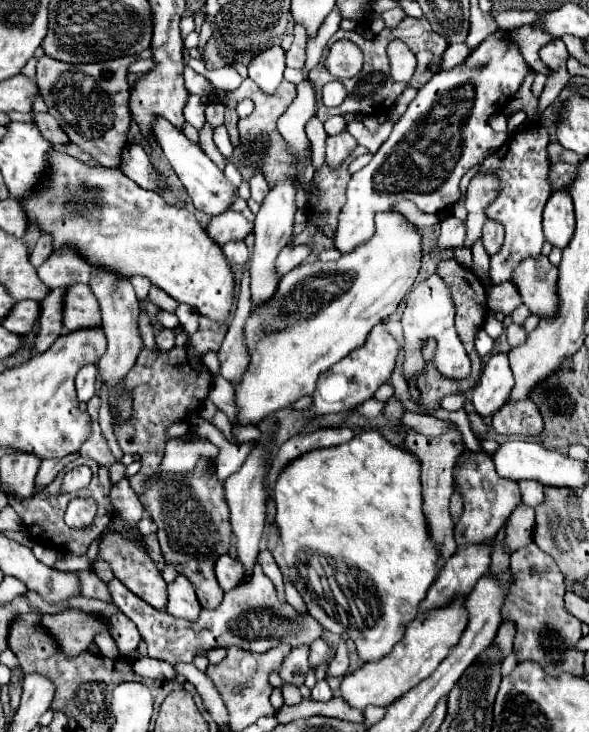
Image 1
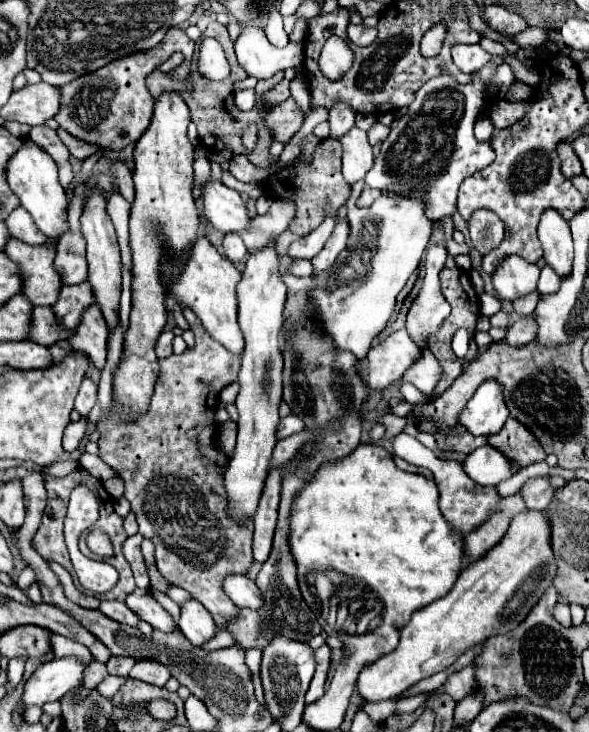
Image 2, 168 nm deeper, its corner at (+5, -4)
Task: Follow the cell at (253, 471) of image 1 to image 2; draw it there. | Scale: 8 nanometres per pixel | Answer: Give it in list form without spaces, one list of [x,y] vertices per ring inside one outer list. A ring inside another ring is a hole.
[[[274,243],[256,251],[248,263],[244,277],[238,285],[238,323],[242,327],[246,347],[242,353],[242,367],[238,375],[240,393],[236,397],[236,407],[240,413],[238,421],[238,443],[226,471],[226,491],[228,491],[228,513],[234,519],[252,519],[258,507],[258,499],[268,475],[270,455],[276,445],[276,427],[280,421],[278,405],[282,401],[282,353],[280,353],[280,329],[282,329],[282,309],[286,301],[286,285],[280,281],[278,255]]]

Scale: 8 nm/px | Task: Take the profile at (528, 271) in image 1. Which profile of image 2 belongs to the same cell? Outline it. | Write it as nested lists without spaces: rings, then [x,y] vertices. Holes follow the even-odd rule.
[[[510,255],[510,259],[504,259],[498,265],[498,271],[494,271],[492,283],[500,299],[512,301],[514,297],[534,291],[538,277],[540,269],[536,265],[524,261],[522,257]]]

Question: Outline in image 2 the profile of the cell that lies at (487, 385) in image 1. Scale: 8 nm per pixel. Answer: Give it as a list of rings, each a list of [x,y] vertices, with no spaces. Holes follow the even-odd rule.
[[[486,381],[478,387],[474,397],[466,403],[458,415],[458,423],[464,425],[472,435],[494,435],[502,429],[508,419],[508,407],[504,395],[494,381]]]

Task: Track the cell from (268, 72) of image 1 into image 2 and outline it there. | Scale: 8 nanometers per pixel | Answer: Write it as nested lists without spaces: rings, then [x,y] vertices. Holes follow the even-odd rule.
[[[256,25],[244,27],[234,49],[240,67],[256,79],[268,79],[276,71],[300,67],[304,61],[304,47],[300,43],[288,43],[284,49],[276,49]]]

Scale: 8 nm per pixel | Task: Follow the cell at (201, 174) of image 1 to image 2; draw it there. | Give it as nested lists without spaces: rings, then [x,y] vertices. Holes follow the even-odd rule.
[[[206,181],[202,187],[204,217],[222,233],[240,233],[250,225],[250,215],[238,191],[222,183]]]

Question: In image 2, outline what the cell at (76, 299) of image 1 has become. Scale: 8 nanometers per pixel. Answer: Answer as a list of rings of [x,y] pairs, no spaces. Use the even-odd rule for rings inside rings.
[[[92,305],[86,309],[82,323],[76,327],[78,331],[70,337],[70,345],[74,351],[84,353],[90,363],[102,371],[106,365],[106,339],[108,339],[108,327],[102,319],[102,311],[98,305]]]

